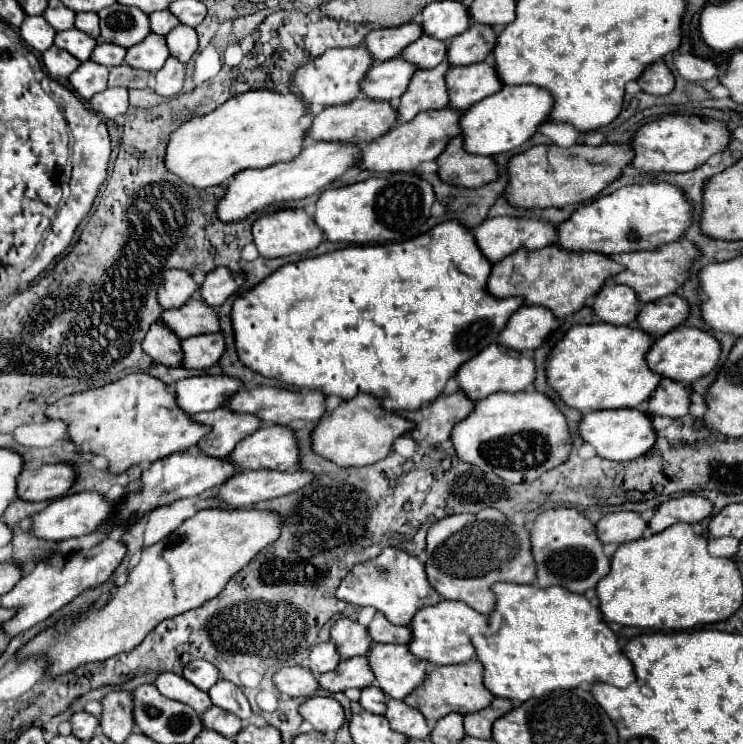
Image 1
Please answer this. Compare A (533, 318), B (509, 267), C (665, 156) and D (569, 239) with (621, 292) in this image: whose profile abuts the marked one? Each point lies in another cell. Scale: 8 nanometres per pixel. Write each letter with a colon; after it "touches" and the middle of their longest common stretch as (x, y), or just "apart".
A: apart
B: touches (598, 291)
C: apart
D: apart

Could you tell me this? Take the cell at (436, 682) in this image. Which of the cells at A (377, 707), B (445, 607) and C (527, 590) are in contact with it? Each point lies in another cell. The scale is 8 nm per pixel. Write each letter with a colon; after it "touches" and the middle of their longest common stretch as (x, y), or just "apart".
A: apart
B: touches (454, 663)
C: touches (483, 678)

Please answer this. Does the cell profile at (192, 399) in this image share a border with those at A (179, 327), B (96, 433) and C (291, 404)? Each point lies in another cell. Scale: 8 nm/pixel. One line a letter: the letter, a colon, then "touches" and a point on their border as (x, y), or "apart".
A: apart
B: touches (180, 407)
C: touches (232, 395)

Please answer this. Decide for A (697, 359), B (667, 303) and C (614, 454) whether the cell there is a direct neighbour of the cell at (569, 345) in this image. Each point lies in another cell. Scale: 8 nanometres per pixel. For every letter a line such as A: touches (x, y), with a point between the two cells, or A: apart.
A: touches (647, 364)
B: touches (644, 331)
C: touches (613, 409)

